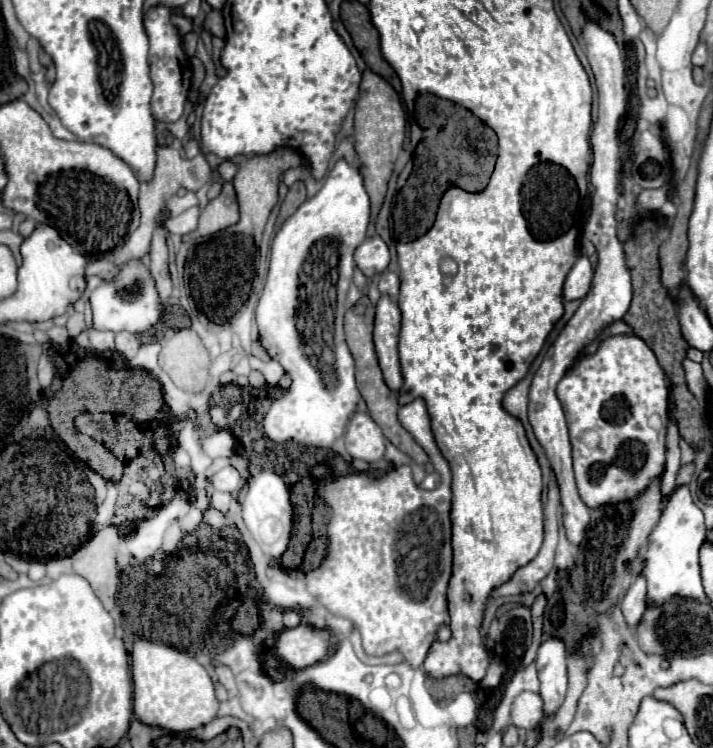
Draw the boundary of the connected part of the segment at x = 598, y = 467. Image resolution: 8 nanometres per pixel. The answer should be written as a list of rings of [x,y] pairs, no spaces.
[[[610,335],[600,341],[596,353],[574,361],[560,379],[556,395],[568,421],[576,485],[590,509],[632,499],[652,477],[662,475],[668,383],[654,351],[638,335]]]

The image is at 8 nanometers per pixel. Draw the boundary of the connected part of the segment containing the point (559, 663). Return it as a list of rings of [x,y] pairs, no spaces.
[[[548,639],[540,645],[536,655],[536,671],[540,679],[540,697],[544,701],[544,719],[554,715],[564,701],[568,671],[568,653],[562,641]]]

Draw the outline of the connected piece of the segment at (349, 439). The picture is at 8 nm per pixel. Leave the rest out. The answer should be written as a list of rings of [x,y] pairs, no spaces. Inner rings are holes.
[[[356,411],[346,429],[346,449],[354,459],[378,461],[384,455],[384,435],[380,425],[368,415]]]

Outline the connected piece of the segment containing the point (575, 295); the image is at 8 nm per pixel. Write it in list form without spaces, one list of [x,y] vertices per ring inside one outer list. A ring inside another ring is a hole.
[[[580,255],[574,263],[574,267],[570,269],[566,283],[564,283],[564,299],[572,301],[572,299],[582,299],[592,283],[592,275],[594,269],[590,265],[590,259],[586,255]]]

